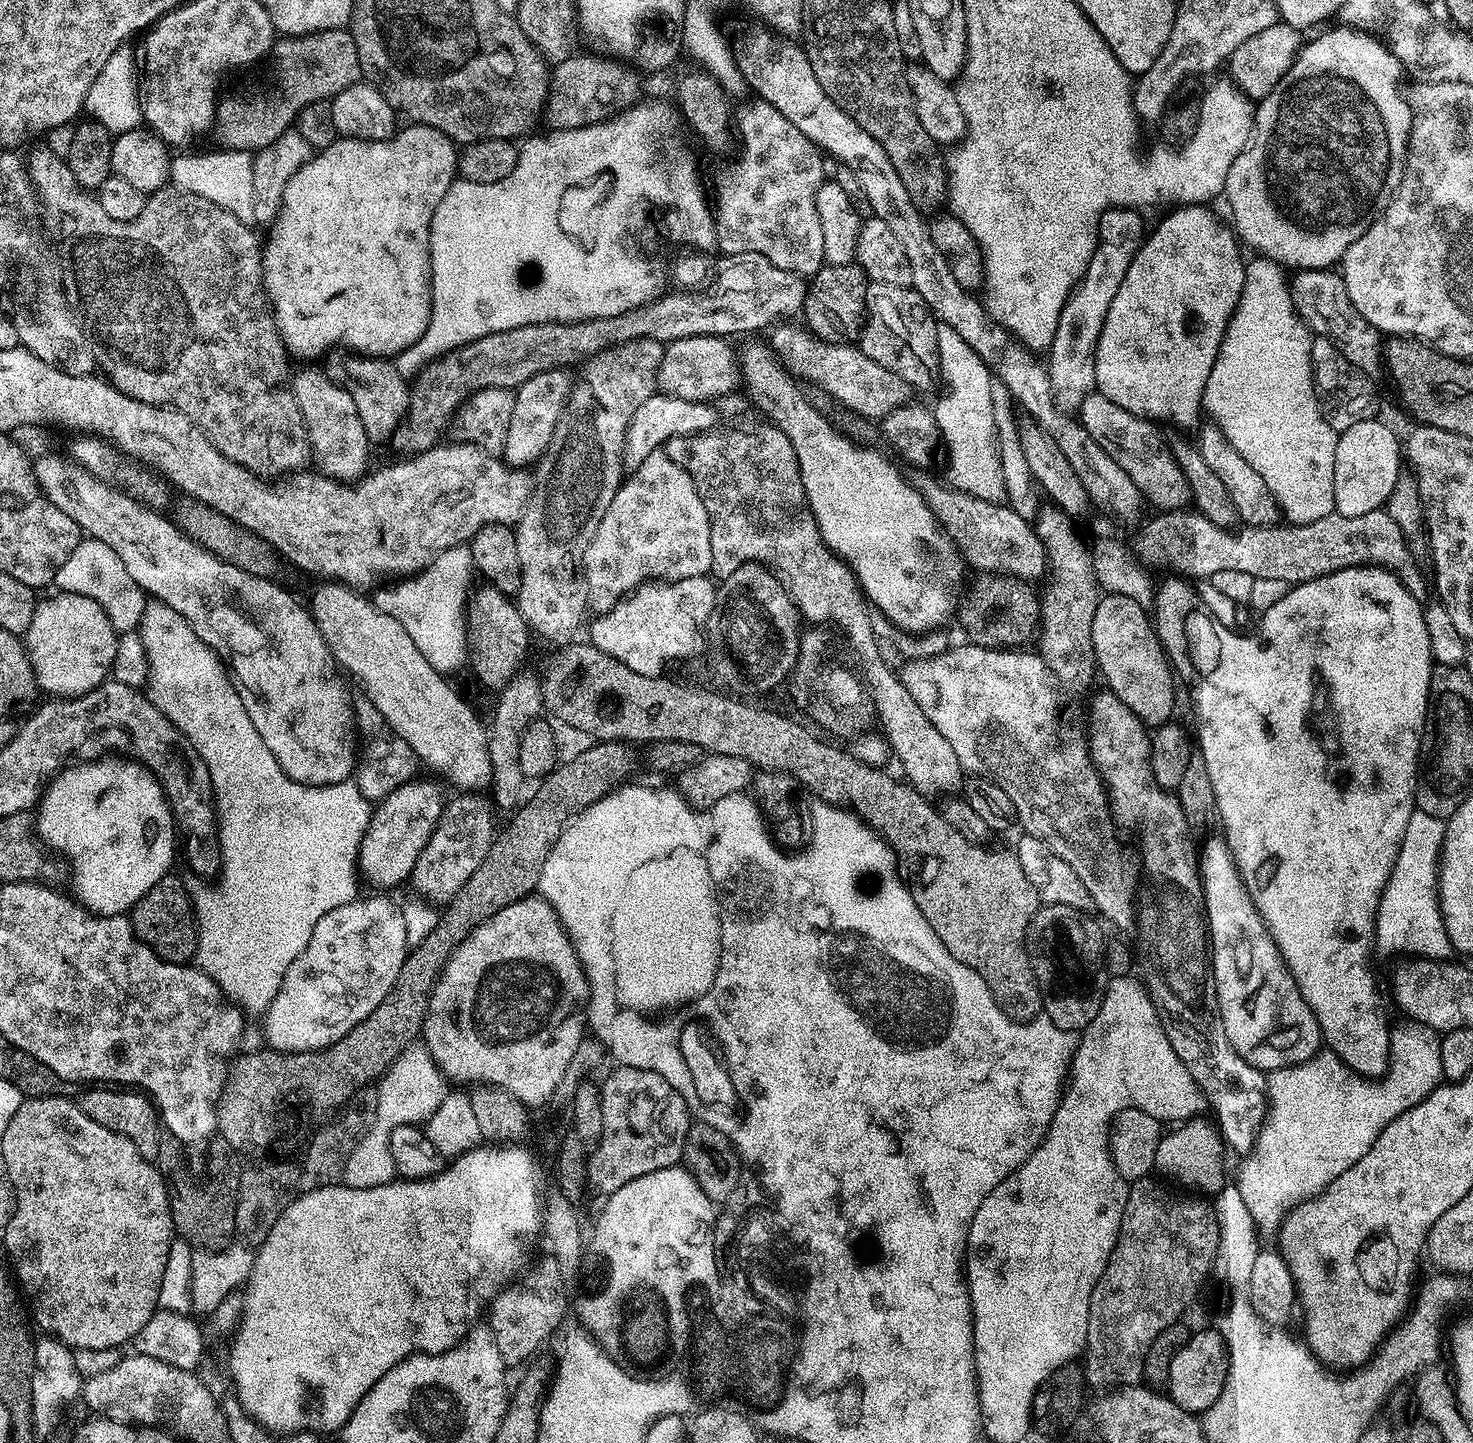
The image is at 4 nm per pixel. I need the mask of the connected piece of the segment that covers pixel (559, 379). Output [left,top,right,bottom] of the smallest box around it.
[502,368,574,469]

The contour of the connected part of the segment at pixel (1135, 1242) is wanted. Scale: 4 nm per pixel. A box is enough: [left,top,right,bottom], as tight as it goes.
[1082,1179,1219,1390]

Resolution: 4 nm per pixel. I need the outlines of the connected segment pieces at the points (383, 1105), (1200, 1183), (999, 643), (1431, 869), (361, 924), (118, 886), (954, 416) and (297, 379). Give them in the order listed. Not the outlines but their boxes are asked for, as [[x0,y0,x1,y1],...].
[[376,1042,450,1133],[1154,1118,1226,1198],[964,578,1042,650],[1375,810,1453,962],[262,894,410,1053],[34,758,178,916],[932,323,1004,501],[290,368,370,481]]

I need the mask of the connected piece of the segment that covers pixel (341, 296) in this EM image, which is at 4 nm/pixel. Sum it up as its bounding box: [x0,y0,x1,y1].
[262,123,458,358]

